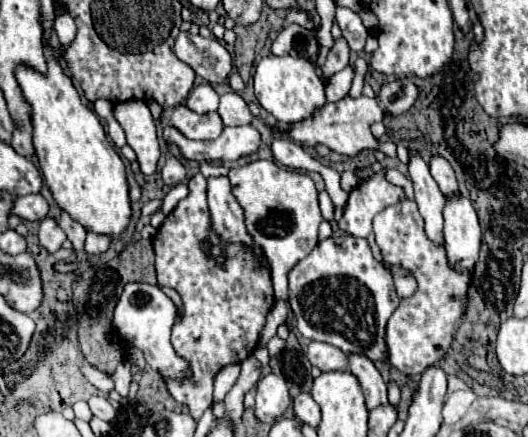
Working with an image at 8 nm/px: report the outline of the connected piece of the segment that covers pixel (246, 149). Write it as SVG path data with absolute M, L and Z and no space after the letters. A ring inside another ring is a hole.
M166 126L164 138L174 144L180 152L182 160L194 160L194 162L212 162L212 160L224 160L232 162L242 156L248 156L258 150L260 146L260 134L258 130L248 126L226 126L224 132L216 140L196 142L182 136L176 128Z

